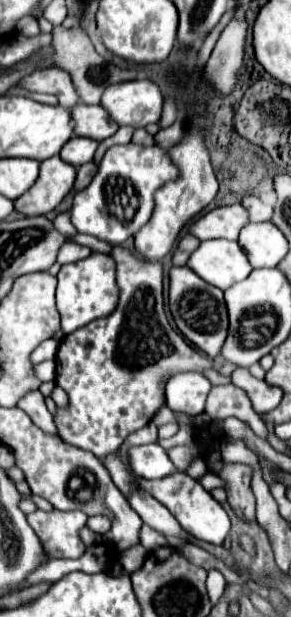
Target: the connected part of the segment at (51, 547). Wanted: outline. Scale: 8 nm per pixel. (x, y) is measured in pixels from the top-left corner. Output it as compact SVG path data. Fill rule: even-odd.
M35 510L27 514L29 526L41 540L45 558L79 558L85 550L85 544L79 538L79 530L87 524L87 514L73 510Z

